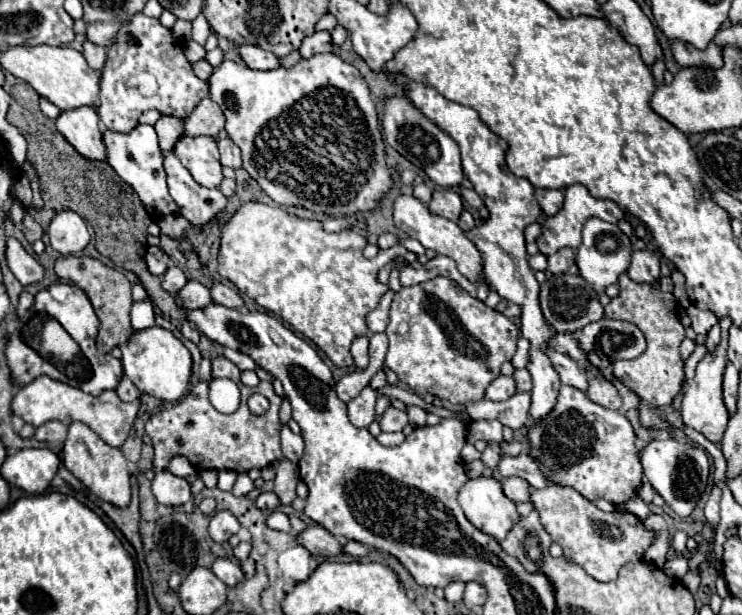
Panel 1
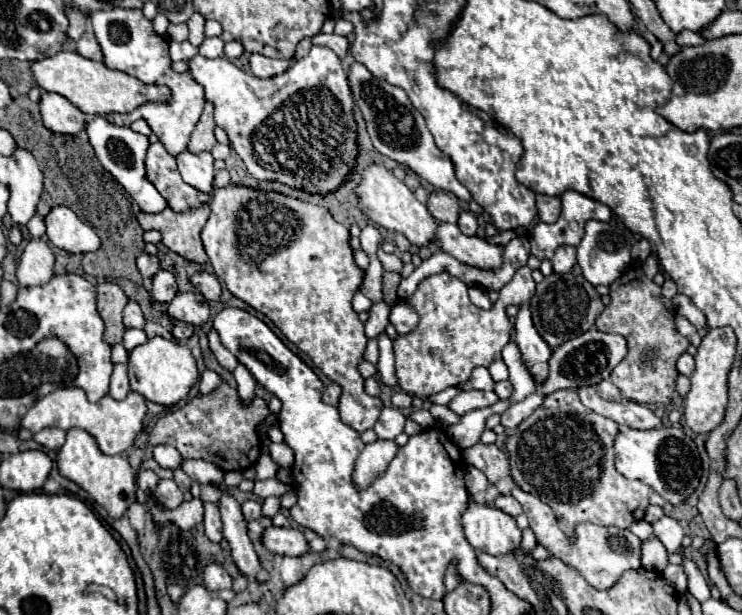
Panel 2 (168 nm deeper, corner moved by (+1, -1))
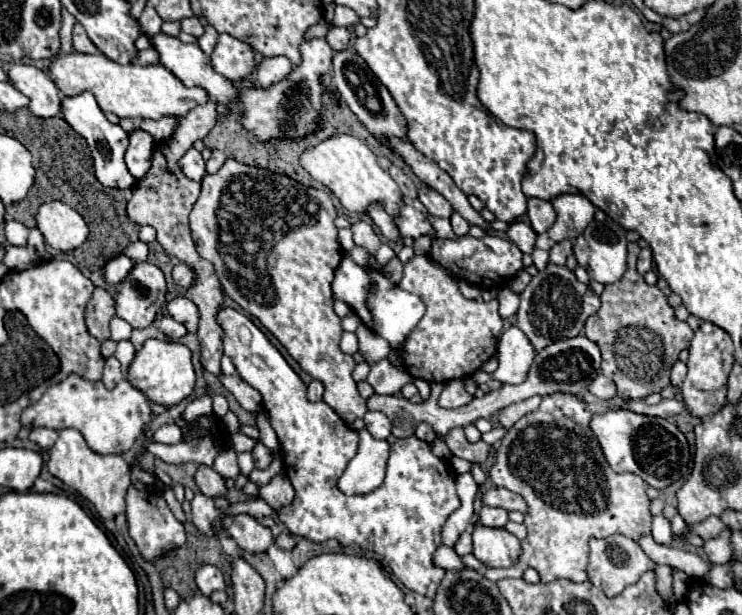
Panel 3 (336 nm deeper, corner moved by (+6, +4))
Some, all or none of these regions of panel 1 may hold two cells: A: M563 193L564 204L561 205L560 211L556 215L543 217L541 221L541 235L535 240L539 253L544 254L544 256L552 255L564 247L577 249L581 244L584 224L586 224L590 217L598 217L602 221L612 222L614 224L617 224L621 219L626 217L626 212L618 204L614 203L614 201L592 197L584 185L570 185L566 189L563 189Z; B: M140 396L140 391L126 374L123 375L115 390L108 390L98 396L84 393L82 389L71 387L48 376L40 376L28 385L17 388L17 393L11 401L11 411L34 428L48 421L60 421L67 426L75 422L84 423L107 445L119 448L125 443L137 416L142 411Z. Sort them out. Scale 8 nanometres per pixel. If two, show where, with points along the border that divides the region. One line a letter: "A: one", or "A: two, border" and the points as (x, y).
A: one
B: two, border (115, 390), (123, 400), (129, 401), (138, 398)

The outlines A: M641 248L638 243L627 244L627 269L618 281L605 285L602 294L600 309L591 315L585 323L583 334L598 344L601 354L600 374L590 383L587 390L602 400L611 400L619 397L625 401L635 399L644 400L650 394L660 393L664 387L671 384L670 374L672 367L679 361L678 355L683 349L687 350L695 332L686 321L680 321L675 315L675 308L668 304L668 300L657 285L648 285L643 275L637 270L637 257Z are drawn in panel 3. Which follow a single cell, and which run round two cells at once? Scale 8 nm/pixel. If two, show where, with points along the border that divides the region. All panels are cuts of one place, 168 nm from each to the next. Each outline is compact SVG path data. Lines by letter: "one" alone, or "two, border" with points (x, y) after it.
A: two, border (600, 373), (607, 376), (613, 382), (617, 396)

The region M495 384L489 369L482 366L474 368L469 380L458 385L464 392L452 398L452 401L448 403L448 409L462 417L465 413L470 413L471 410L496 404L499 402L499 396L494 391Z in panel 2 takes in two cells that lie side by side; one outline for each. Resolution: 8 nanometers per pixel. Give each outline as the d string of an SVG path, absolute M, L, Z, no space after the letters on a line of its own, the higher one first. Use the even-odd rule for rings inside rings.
M482 366L473 369L473 373L467 382L464 382L462 385L458 385L459 388L466 390L483 390L490 391L495 388L495 380L489 373L489 369Z
M466 390L452 398L452 401L448 403L448 409L462 417L465 413L470 413L471 410L486 408L496 402L499 402L499 396L494 390Z

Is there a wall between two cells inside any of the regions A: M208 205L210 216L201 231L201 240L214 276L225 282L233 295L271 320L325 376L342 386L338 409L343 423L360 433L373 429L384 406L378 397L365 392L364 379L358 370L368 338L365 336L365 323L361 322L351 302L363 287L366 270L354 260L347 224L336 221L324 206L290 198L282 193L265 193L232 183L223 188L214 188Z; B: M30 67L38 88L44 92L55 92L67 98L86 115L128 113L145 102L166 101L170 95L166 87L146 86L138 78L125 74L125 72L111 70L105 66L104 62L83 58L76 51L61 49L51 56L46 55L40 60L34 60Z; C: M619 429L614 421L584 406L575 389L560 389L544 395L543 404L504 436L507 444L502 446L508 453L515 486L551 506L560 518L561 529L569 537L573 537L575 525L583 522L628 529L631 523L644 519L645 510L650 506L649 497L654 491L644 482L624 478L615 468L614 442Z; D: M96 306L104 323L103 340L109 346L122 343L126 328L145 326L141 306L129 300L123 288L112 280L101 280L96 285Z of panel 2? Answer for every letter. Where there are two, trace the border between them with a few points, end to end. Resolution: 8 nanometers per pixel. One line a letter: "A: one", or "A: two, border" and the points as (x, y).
A: one
B: one
C: one
D: two, border (129, 300), (122, 311), (122, 322), (126, 327)

